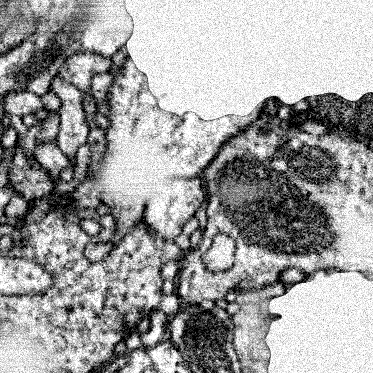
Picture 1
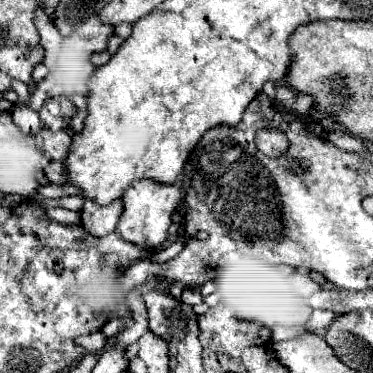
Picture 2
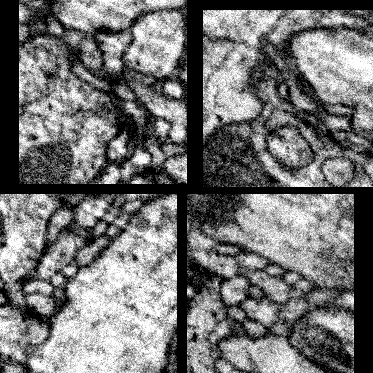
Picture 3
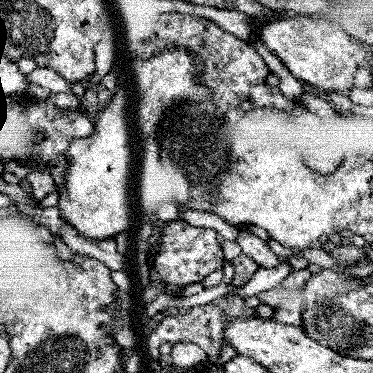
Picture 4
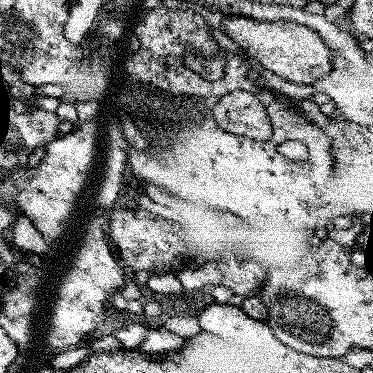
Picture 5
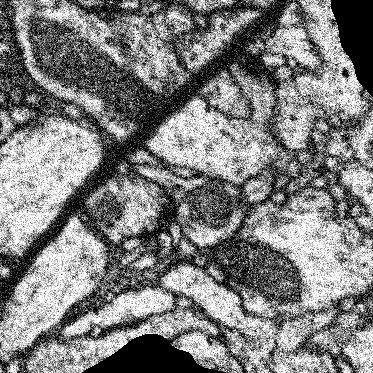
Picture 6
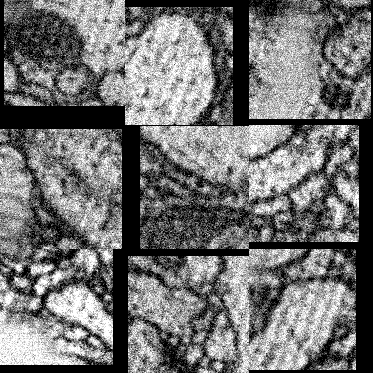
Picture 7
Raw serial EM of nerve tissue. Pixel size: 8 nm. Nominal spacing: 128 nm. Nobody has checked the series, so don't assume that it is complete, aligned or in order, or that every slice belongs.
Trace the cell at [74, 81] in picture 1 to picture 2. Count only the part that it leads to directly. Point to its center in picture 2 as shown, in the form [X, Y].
[92, 37]

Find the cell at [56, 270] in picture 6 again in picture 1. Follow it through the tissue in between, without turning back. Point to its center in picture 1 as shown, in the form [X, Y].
[171, 203]

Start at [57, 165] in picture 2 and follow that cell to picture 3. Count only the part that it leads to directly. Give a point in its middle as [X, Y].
[3, 336]

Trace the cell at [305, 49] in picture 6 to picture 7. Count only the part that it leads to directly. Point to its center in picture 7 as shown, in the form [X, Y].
[221, 345]

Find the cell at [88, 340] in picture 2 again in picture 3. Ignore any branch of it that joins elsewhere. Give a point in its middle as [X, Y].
[118, 150]

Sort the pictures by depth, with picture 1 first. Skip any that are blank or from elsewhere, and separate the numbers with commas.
1, 2, 3, 4, 5, 6, 7

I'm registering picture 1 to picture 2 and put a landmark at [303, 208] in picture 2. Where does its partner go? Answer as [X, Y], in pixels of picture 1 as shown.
[318, 204]

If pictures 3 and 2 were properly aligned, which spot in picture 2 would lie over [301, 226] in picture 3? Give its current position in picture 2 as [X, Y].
[321, 219]

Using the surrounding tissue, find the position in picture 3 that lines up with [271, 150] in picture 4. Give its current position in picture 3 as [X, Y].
[287, 159]

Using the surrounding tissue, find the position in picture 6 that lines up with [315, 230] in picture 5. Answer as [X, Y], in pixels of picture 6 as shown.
[289, 189]

